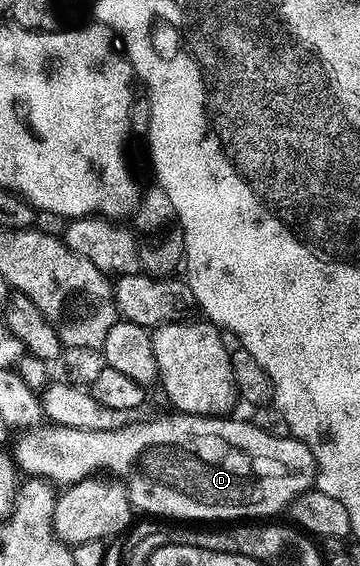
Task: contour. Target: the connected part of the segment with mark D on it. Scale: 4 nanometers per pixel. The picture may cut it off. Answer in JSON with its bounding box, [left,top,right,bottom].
[18,411,315,523]

